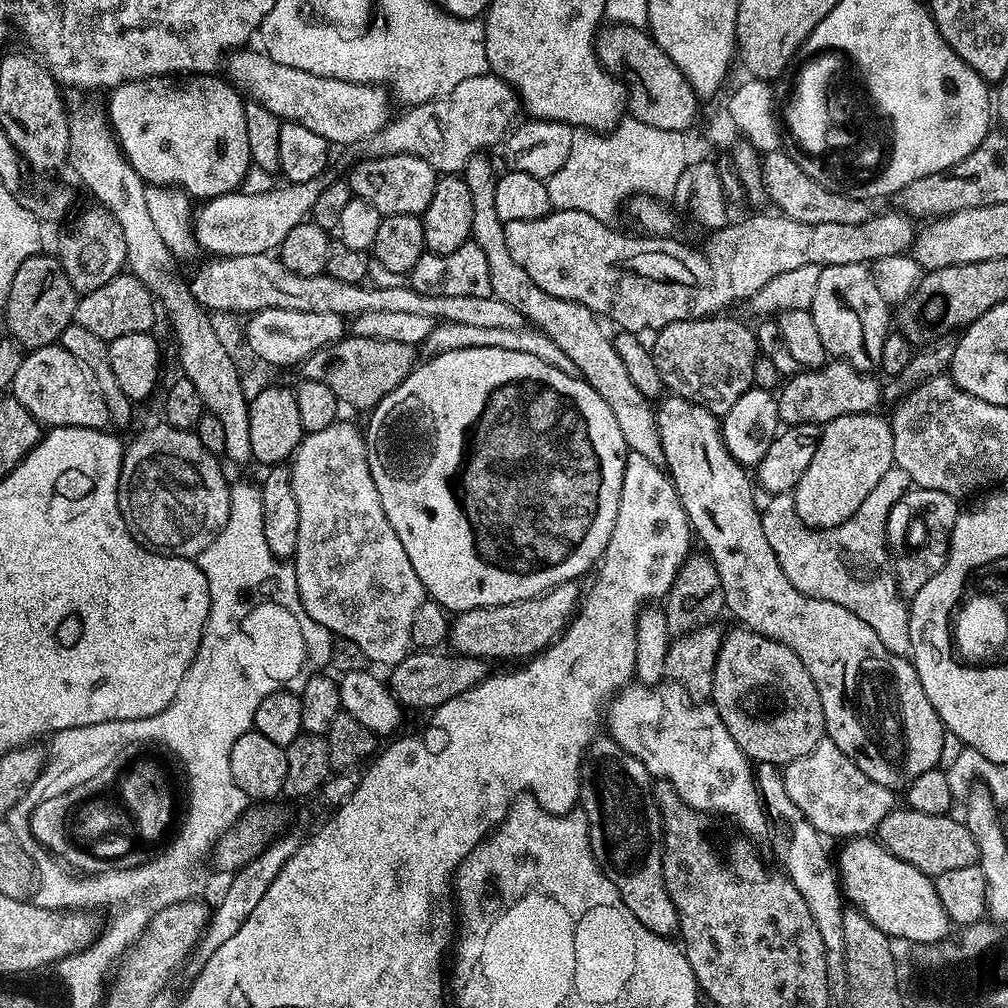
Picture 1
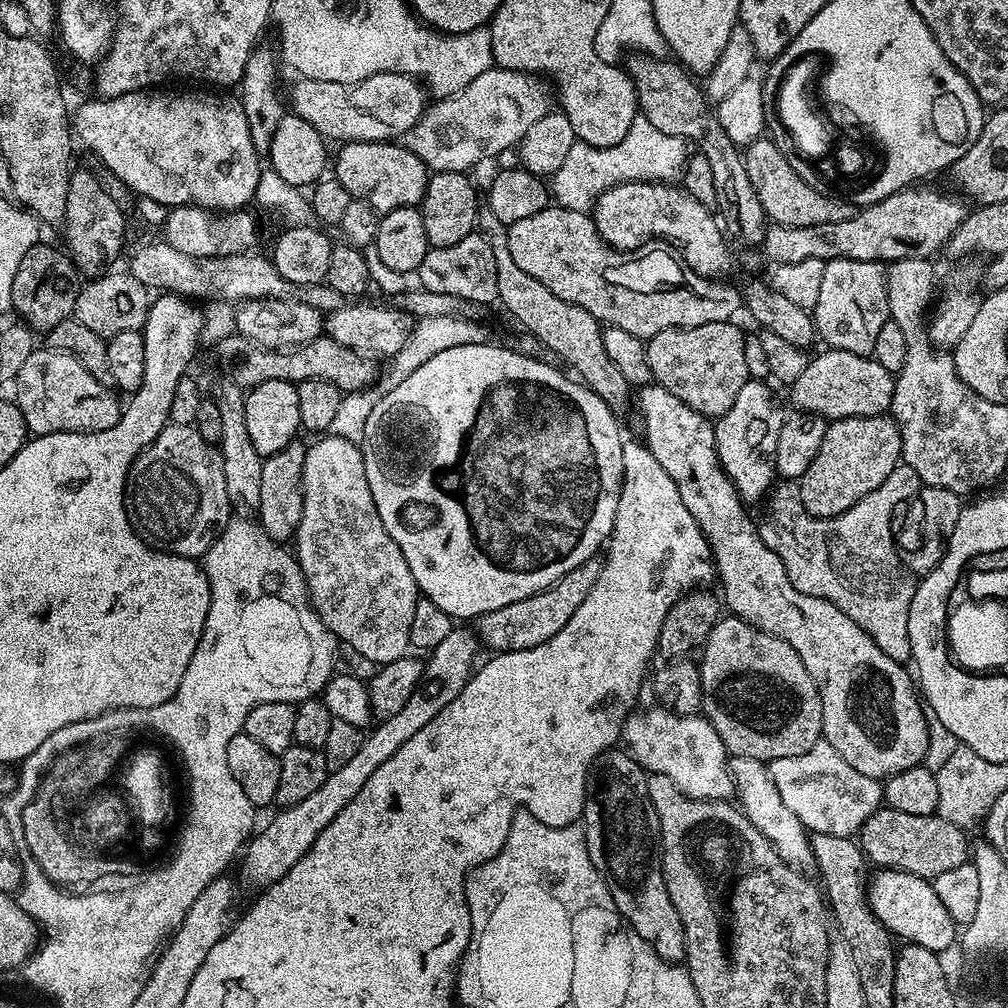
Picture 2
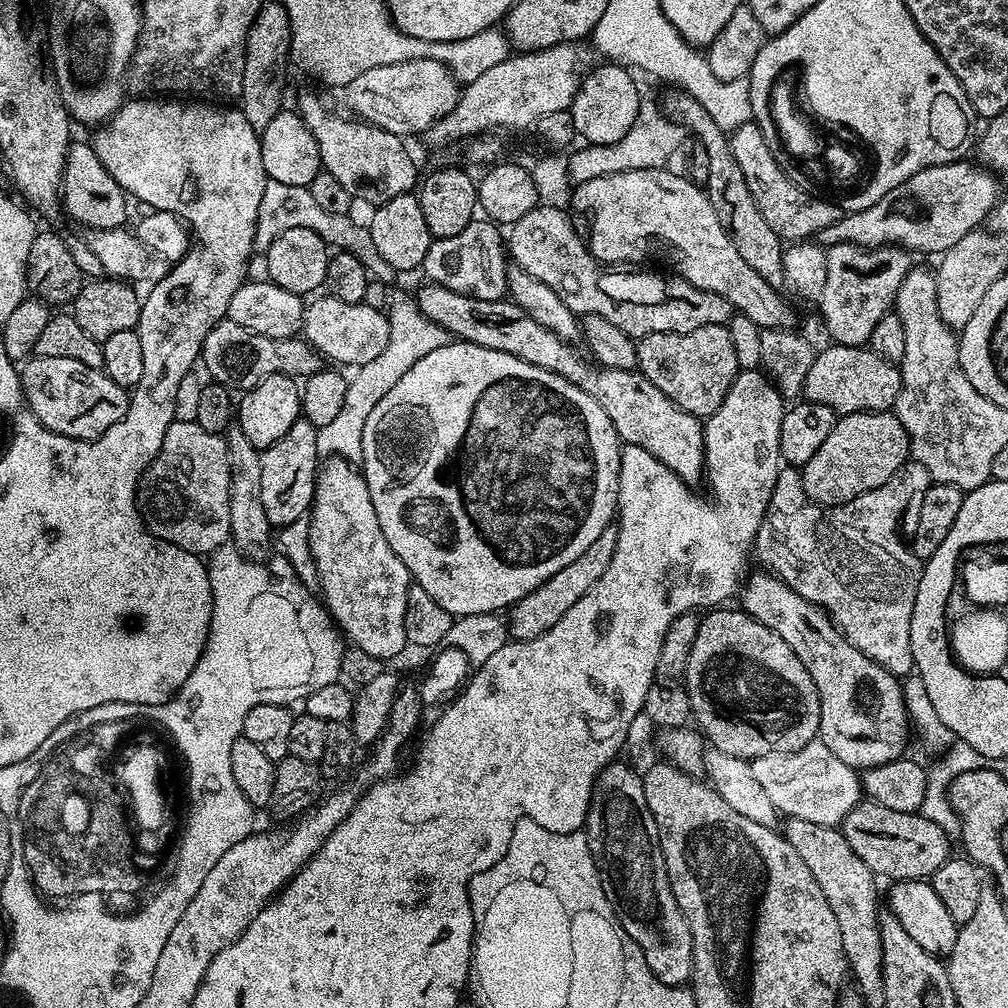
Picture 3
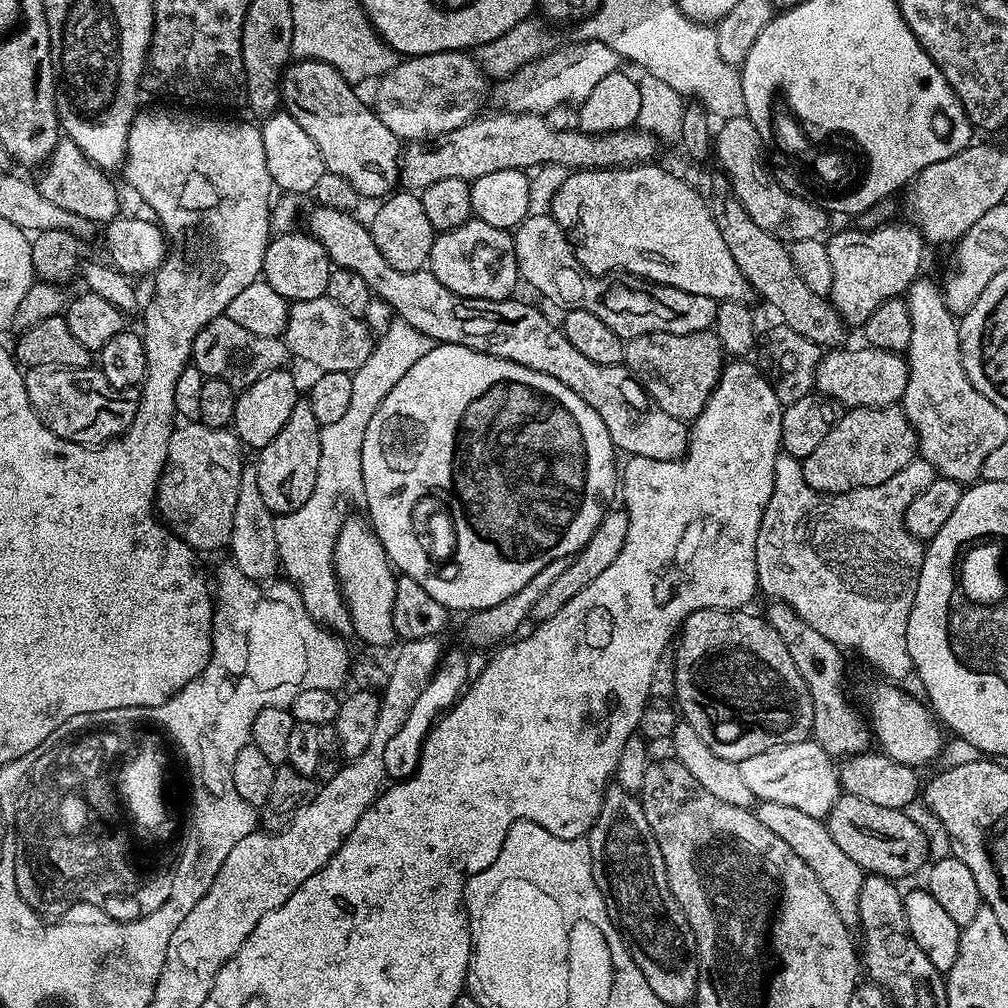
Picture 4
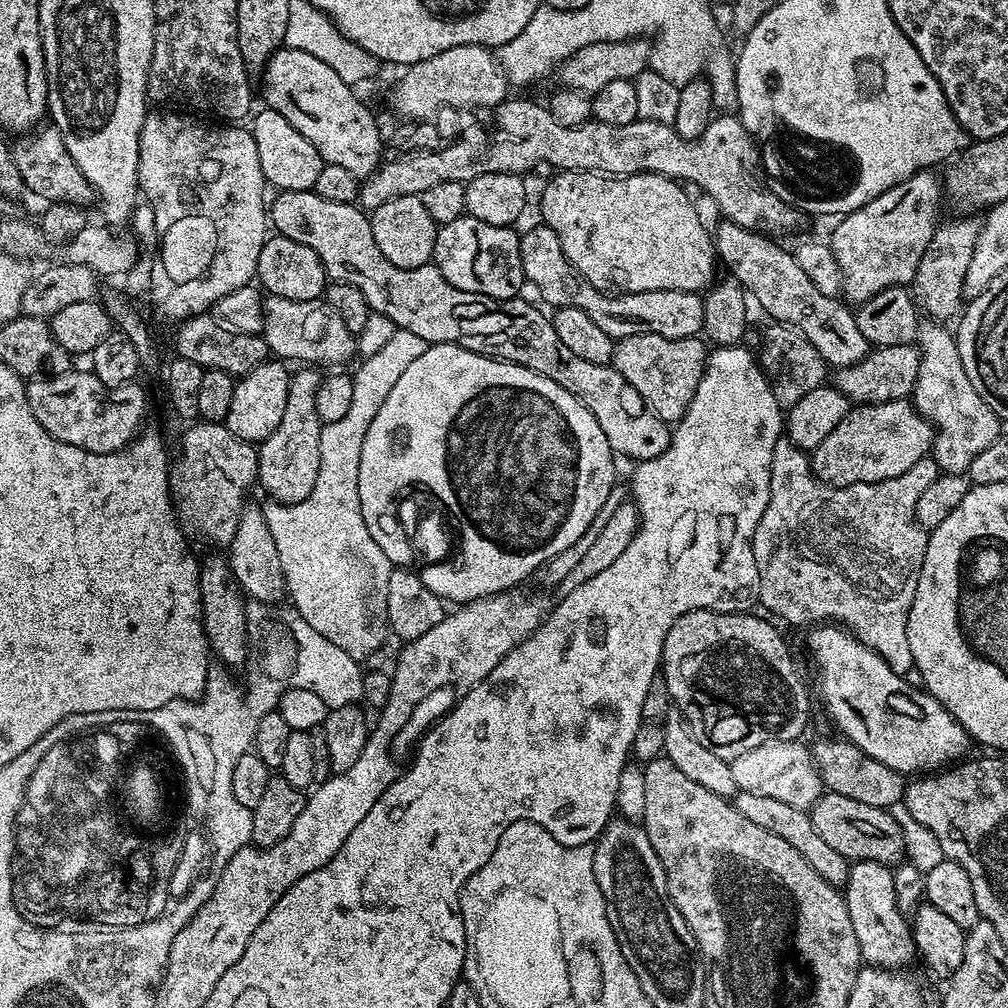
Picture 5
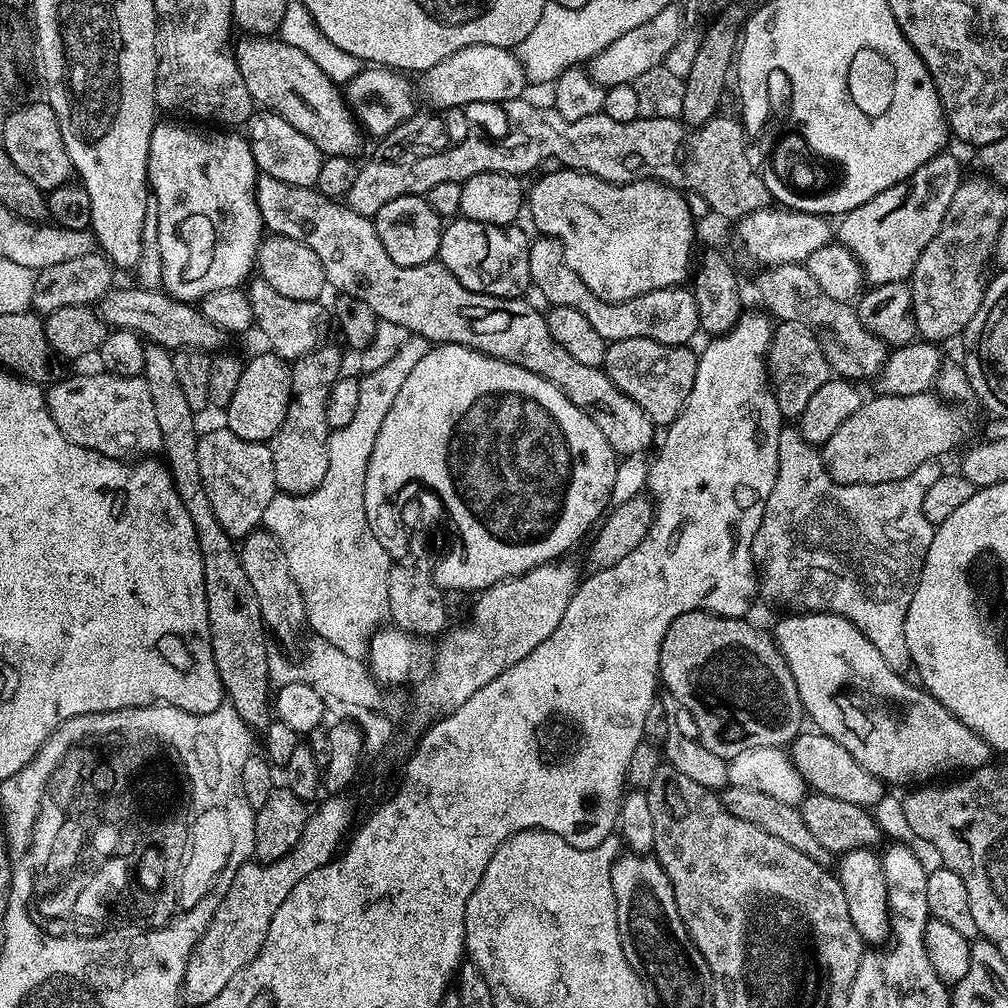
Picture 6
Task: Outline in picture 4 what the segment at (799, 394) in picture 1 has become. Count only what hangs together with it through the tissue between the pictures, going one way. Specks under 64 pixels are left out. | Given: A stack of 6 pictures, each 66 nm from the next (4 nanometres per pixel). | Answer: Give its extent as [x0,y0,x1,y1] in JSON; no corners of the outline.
[815,346,908,408]

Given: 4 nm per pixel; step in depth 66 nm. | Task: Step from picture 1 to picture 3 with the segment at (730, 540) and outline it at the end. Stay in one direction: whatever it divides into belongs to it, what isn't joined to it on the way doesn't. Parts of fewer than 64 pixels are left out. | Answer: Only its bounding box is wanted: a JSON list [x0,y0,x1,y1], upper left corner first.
[533,340,910,770]

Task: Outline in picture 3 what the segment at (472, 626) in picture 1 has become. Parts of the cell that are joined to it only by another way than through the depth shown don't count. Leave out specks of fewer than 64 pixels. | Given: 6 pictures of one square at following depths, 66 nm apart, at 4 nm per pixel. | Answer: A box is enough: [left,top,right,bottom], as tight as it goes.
[506,524,617,642]

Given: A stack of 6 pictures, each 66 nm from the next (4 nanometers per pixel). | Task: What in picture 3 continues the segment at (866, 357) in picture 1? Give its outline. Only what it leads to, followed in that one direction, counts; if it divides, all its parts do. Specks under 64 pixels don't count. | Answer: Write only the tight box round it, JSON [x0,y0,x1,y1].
[818,244,914,348]

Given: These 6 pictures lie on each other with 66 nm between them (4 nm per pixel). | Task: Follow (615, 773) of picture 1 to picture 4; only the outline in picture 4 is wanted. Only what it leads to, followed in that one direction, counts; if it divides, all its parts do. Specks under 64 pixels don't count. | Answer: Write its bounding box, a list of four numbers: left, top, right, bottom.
[586,786,700,1006]

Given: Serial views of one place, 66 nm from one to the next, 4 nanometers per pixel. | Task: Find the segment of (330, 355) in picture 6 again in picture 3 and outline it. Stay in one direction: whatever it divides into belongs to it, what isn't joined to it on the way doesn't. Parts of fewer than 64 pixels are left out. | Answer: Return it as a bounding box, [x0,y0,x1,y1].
[260,420,321,529]

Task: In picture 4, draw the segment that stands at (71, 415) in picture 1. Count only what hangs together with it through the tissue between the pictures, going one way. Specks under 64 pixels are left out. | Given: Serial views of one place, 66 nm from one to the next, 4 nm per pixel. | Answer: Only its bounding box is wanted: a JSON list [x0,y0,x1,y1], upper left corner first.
[24,367,140,446]

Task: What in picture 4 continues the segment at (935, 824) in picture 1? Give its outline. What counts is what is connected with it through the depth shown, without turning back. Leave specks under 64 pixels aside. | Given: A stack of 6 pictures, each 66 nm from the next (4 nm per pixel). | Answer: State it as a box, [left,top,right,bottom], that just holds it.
[826,794,929,882]

